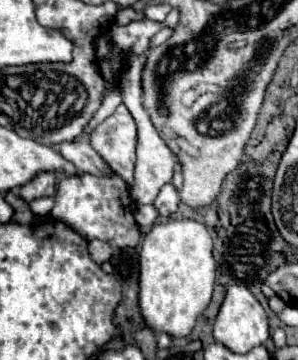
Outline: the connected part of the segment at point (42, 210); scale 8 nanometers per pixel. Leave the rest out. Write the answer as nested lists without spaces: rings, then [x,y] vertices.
[[[42,197],[42,199],[36,199],[30,203],[30,211],[34,217],[50,217],[50,211],[52,211],[52,197]]]

